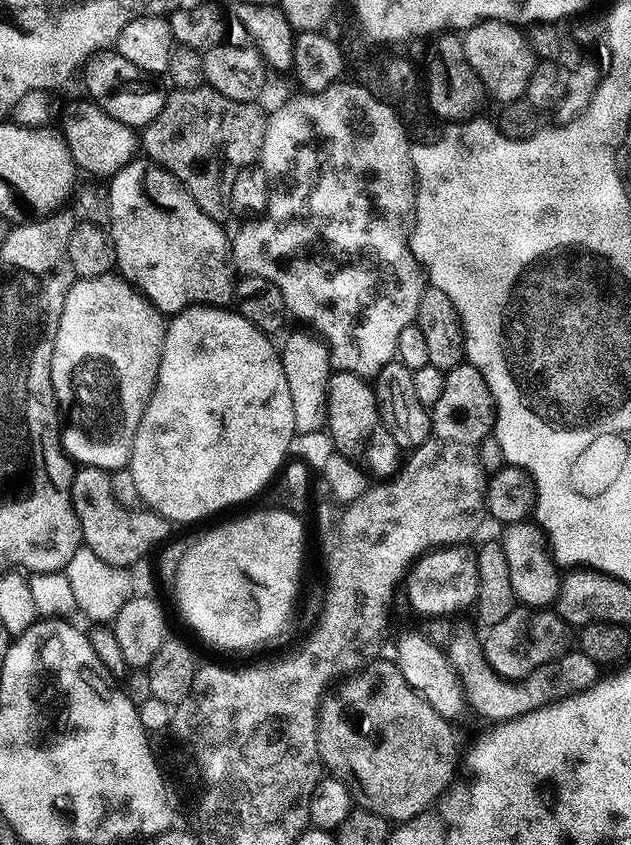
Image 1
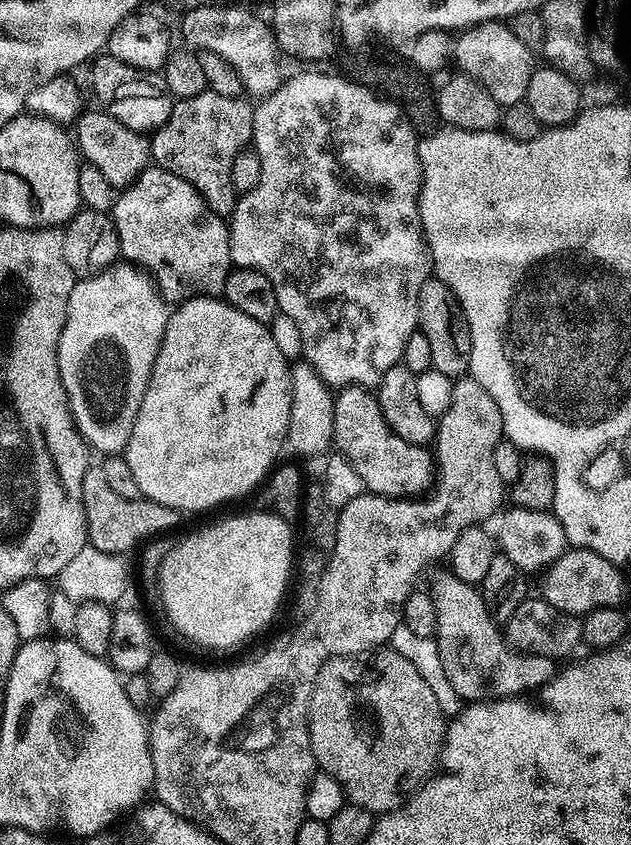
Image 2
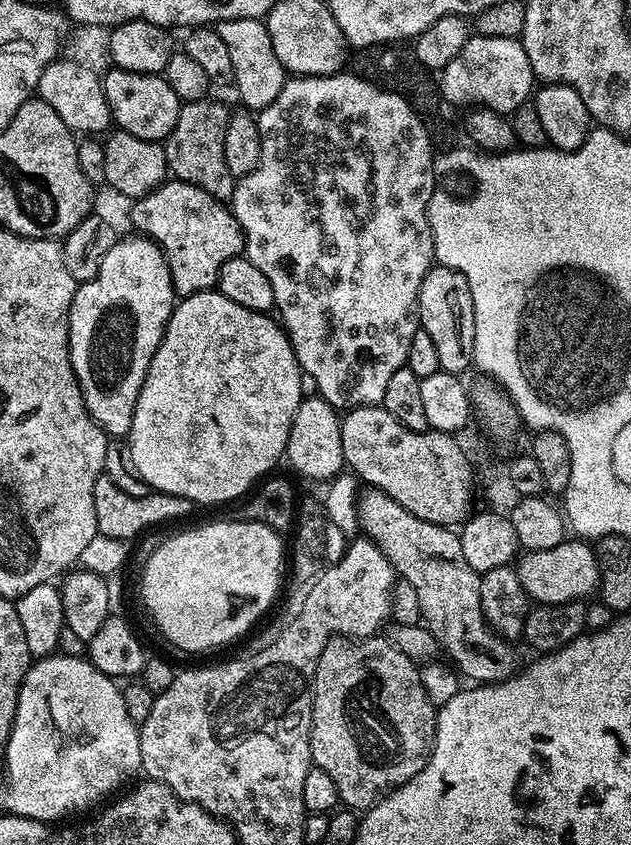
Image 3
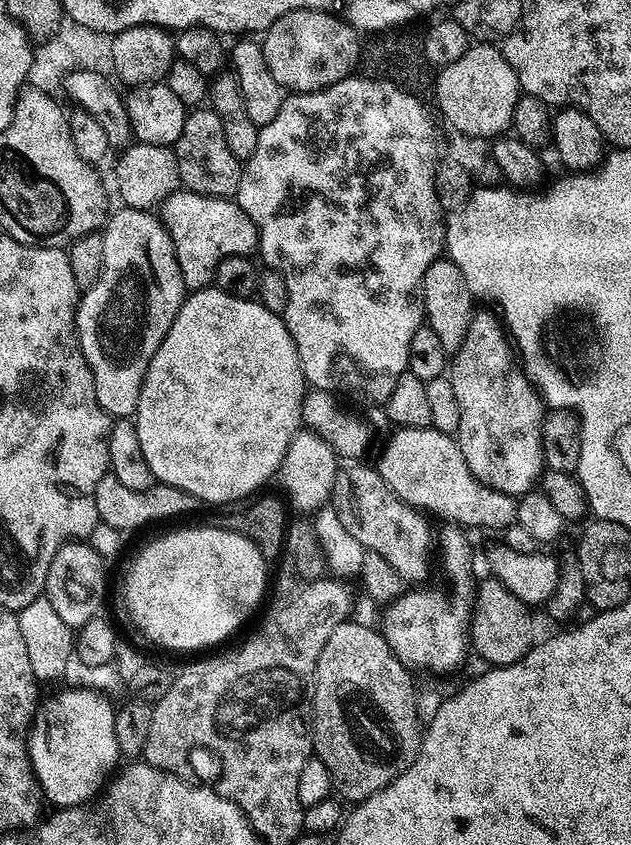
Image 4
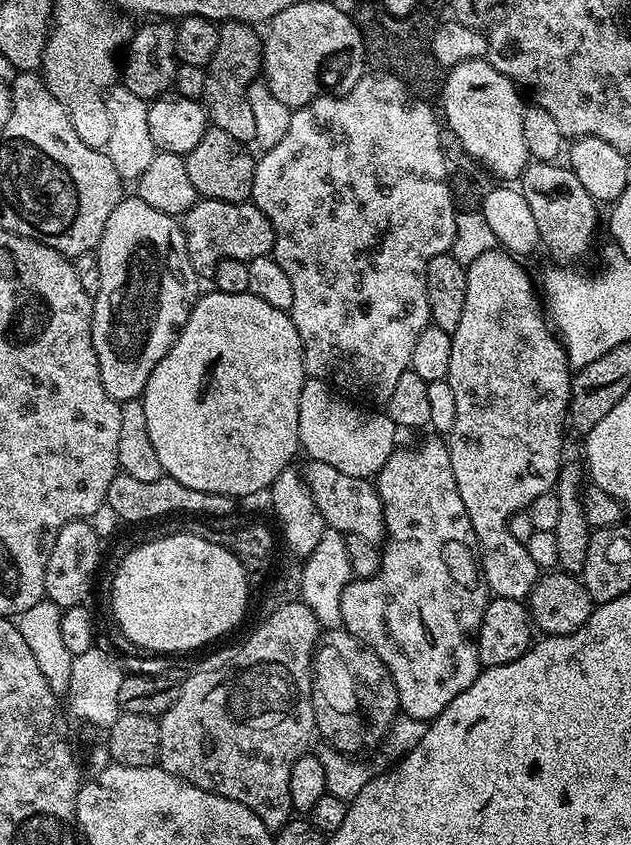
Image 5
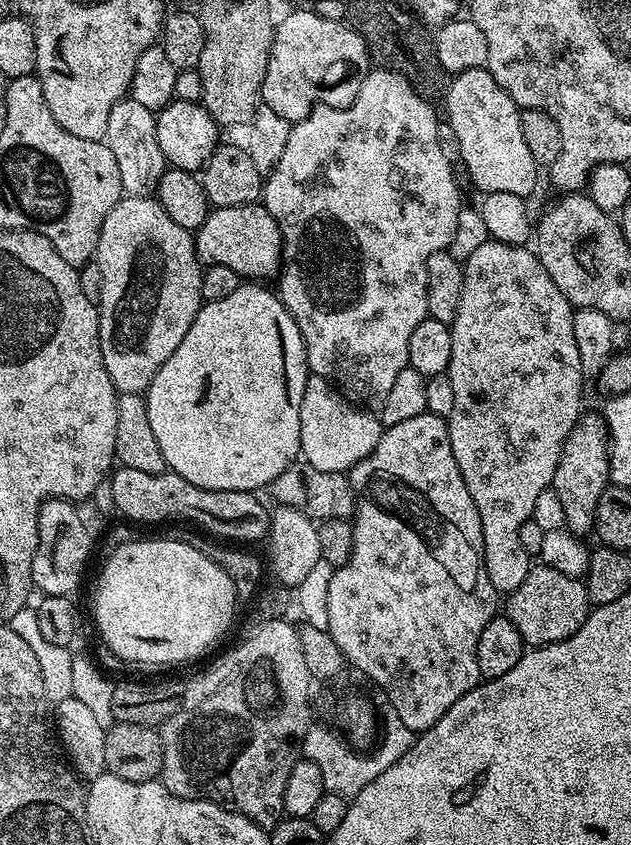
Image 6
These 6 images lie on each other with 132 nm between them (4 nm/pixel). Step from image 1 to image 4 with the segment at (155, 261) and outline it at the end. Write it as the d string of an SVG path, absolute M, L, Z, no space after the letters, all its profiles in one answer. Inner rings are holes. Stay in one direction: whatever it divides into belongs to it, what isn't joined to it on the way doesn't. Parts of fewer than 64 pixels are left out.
M178 190L164 200L158 209L158 215L174 242L178 266L182 270L185 289L188 290L209 287L222 258L251 257L260 247L260 235L254 222L232 198L223 200Z

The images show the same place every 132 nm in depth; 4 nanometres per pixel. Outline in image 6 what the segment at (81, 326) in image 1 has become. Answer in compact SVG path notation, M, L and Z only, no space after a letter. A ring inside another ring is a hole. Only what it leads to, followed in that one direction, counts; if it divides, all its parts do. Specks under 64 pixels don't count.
M125 195L112 207L110 214L106 214L106 222L102 222L94 263L102 270L102 290L98 307L100 309L100 345L102 346L106 374L110 374L110 382L114 382L117 393L147 393L154 374L158 374L158 370L162 370L166 358L170 358L170 354L174 354L174 350L178 350L178 342L182 342L182 338L186 338L186 330L190 330L202 303L202 265L196 256L196 241L193 233L178 226L178 222L172 221L170 214L166 214L166 210L162 210L162 206L152 196Z

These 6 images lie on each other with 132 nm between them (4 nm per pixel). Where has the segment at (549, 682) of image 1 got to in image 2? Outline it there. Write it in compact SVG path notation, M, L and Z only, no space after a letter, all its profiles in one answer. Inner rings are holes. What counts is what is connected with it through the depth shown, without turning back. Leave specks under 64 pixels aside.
M451 570L440 572L432 580L430 595L436 611L436 634L438 650L445 667L446 677L464 702L503 700L513 696L535 693L544 687L558 671L557 661L529 652L518 652L508 643L501 625L493 620L484 605L481 589L474 584L462 582Z

